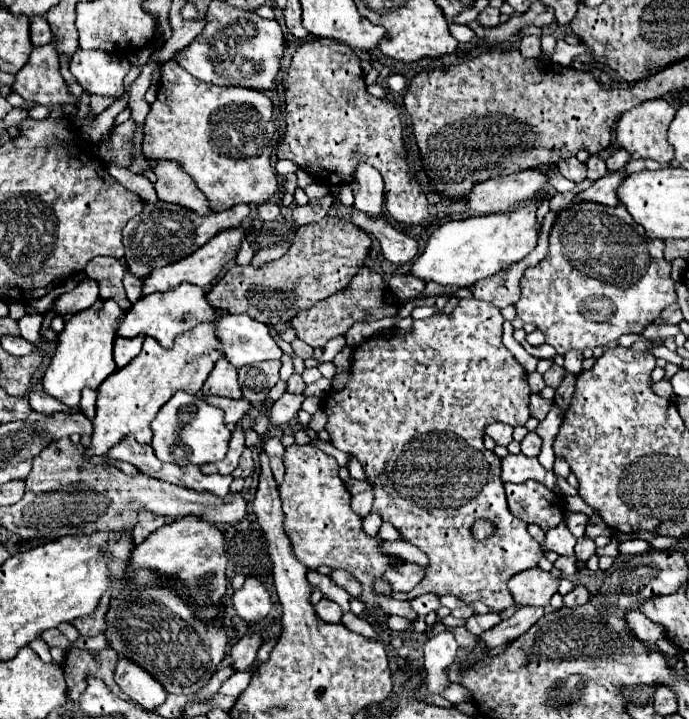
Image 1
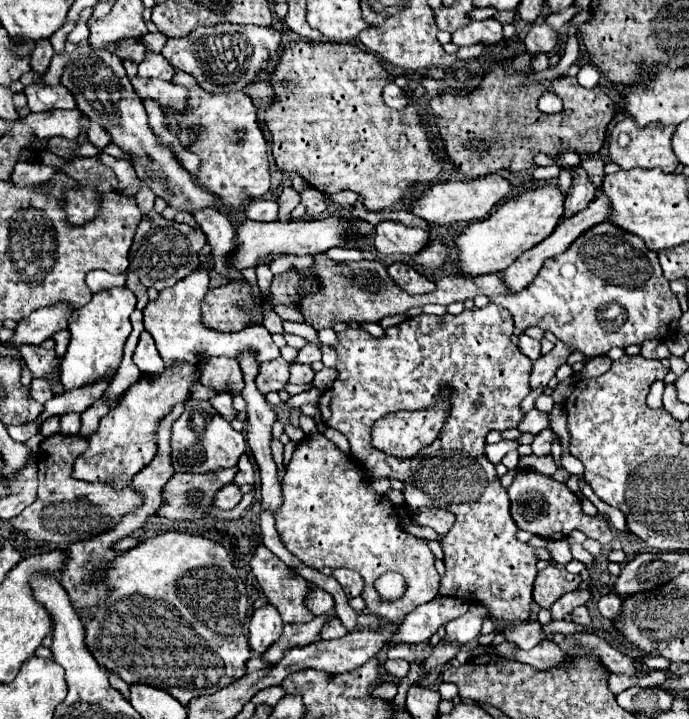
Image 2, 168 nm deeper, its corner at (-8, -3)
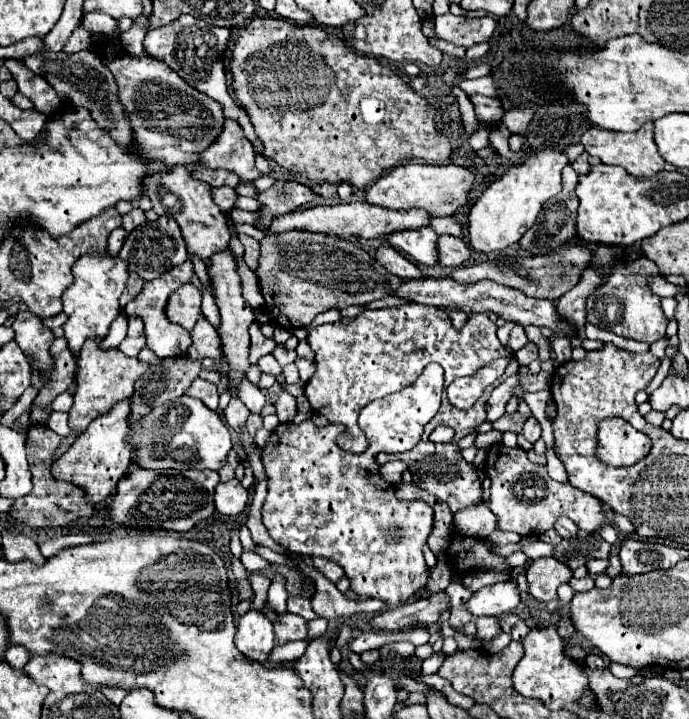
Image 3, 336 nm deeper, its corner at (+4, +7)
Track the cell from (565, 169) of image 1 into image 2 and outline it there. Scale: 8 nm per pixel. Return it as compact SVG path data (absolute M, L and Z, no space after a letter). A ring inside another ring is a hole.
M576 166L574 168L574 180L572 180L572 186L568 190L568 196L566 196L566 208L564 208L564 214L562 218L566 220L568 216L574 216L576 212L588 208L588 204L596 198L596 188L594 184L590 182L588 174L584 172L584 168Z

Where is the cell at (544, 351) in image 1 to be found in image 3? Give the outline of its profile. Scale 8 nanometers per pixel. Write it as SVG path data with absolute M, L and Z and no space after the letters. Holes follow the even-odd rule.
M514 326L512 332L510 332L508 348L510 348L512 352L518 352L526 342L528 342L528 338L526 338L526 334L524 334L524 328L522 328L522 326Z

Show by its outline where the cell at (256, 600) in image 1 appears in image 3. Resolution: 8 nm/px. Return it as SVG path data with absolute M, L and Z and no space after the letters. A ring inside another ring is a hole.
M248 610L236 626L238 650L256 662L266 662L274 648L274 632L270 618L260 610Z

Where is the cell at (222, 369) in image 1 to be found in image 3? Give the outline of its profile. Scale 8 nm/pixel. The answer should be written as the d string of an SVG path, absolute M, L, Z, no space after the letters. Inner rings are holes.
M202 318L198 326L192 330L192 346L188 348L188 358L190 360L204 360L212 358L220 362L220 336L216 334L216 328Z

